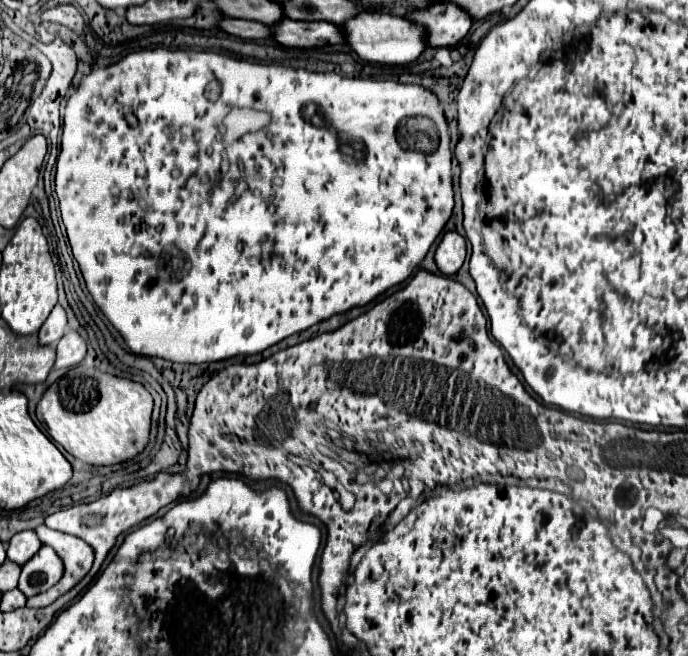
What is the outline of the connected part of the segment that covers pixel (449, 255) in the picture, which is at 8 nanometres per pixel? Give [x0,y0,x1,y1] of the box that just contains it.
[435,230,465,276]

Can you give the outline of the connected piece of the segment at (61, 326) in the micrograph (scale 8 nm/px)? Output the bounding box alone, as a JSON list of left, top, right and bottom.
[39,304,67,344]

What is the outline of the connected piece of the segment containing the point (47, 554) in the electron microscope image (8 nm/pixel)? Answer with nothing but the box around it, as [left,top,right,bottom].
[17,546,63,598]

